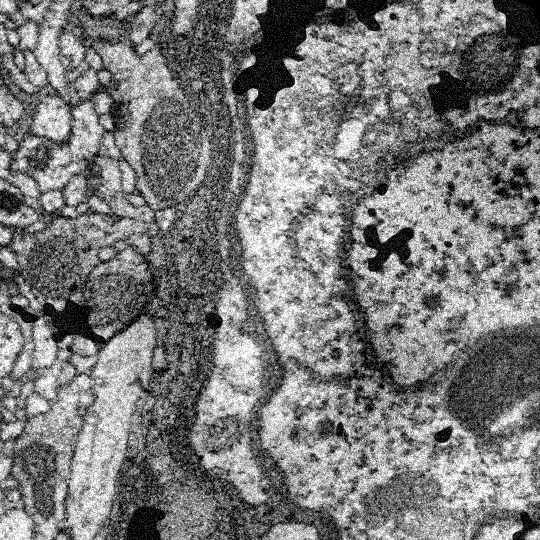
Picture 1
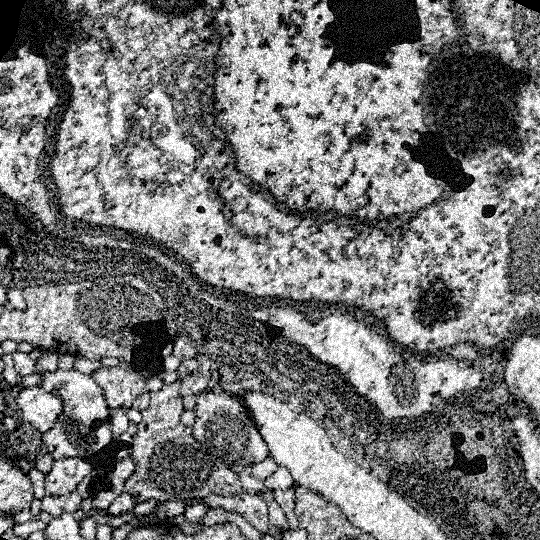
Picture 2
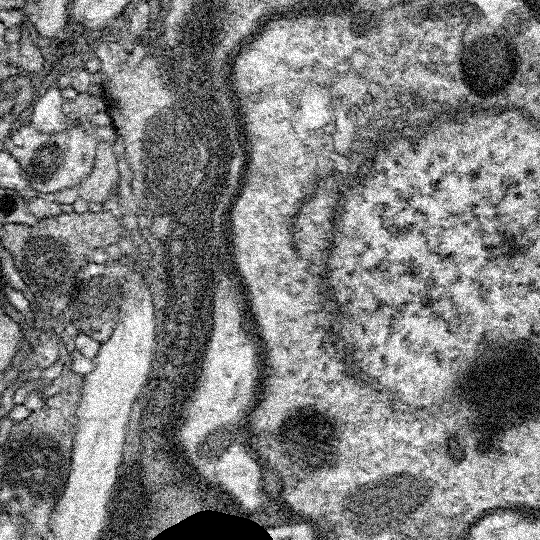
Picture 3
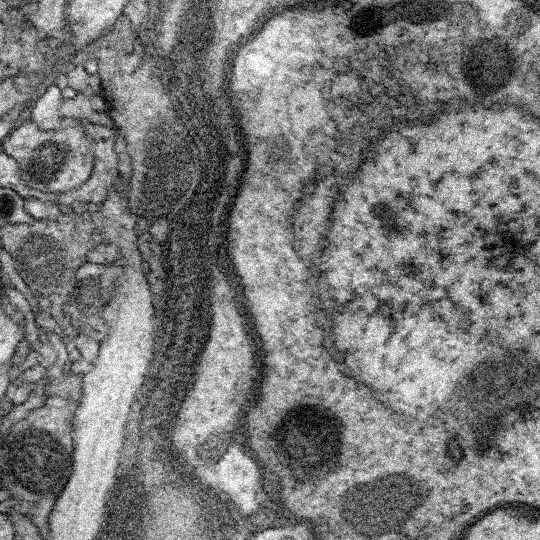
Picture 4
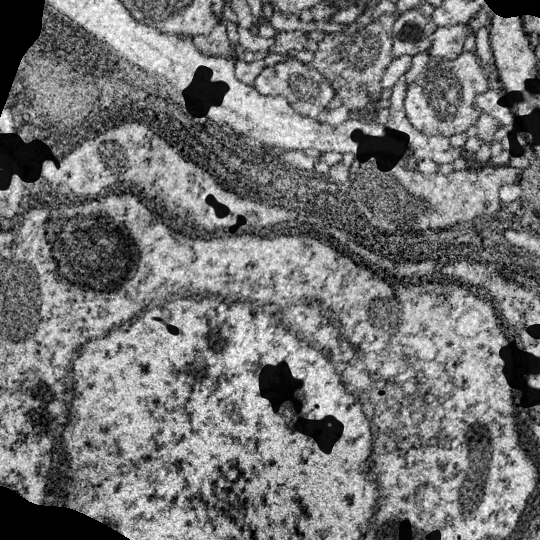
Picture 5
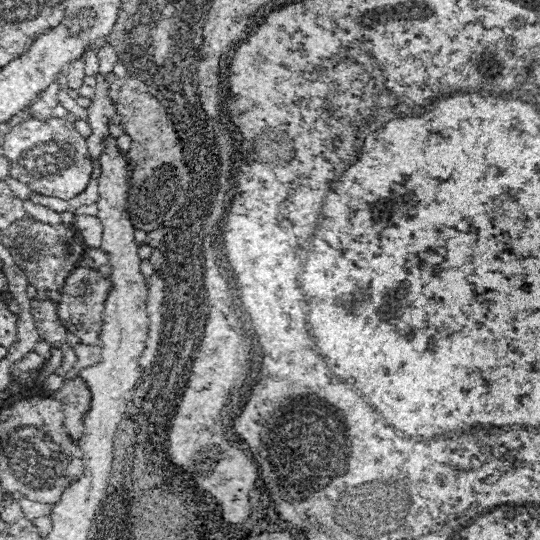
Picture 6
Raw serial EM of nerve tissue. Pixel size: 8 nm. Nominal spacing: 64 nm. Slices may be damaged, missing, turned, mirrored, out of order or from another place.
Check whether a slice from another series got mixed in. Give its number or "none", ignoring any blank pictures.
none

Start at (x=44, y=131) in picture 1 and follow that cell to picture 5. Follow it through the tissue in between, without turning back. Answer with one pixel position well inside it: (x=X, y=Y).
(x=490, y=103)

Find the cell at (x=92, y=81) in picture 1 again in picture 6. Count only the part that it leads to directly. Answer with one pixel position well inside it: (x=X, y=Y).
(x=75, y=73)

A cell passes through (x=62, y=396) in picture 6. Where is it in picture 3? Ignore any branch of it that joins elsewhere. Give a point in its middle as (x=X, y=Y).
(x=69, y=382)

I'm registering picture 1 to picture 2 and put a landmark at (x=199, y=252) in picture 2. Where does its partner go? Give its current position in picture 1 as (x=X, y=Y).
(x=258, y=198)

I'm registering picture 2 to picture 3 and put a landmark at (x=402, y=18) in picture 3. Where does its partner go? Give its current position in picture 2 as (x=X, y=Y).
(x=93, y=47)

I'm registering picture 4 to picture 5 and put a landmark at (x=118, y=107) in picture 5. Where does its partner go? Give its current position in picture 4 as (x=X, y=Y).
(x=161, y=464)

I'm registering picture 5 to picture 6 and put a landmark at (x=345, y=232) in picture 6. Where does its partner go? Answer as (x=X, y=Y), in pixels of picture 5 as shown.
(x=283, y=353)

